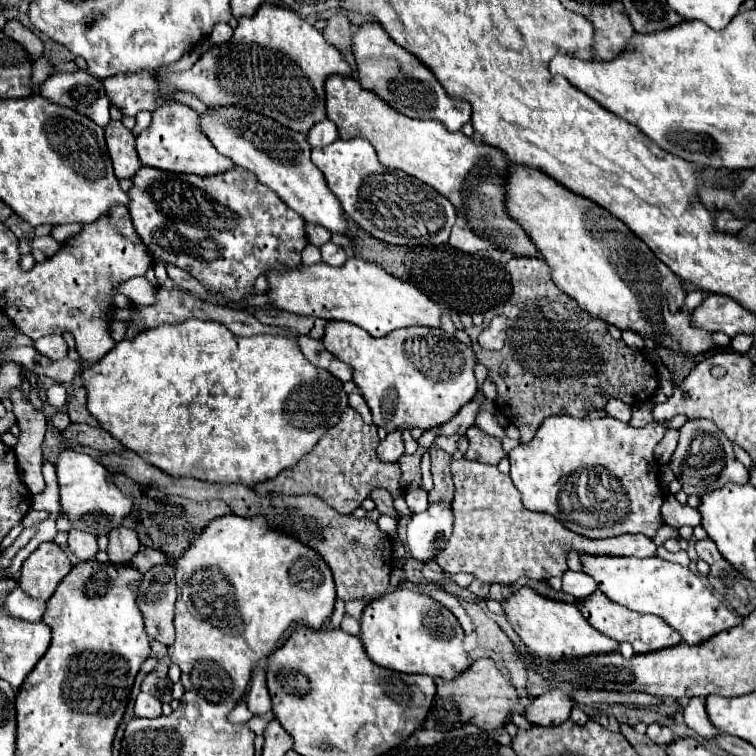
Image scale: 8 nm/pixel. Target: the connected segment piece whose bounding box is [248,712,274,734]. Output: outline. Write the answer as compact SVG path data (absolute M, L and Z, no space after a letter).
M266 712L266 714L262 714L262 716L254 716L254 718L248 722L248 726L250 726L256 734L264 734L264 728L266 728L266 724L268 724L270 720L274 720L274 714L272 714L272 712Z

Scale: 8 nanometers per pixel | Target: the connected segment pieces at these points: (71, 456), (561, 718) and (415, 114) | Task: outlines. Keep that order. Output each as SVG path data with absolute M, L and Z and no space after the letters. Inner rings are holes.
M62 450L56 464L56 476L60 484L60 504L72 522L72 528L92 534L108 534L112 528L120 526L132 510L132 500L116 488L112 474L88 454Z
M560 688L532 700L526 708L526 718L536 726L558 726L570 718L574 700Z
M366 22L354 30L352 52L356 58L360 86L386 100L394 110L402 112L404 116L418 120L440 120L450 132L456 132L466 122L470 122L470 104L464 100L450 98L436 80L436 76L426 66L422 66L416 56L394 44L378 22Z

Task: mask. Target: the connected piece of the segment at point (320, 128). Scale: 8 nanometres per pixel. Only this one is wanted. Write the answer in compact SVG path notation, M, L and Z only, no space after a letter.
M322 120L318 122L318 126L314 126L308 134L308 144L310 146L328 146L332 144L334 140L338 140L338 130L336 130L336 124L332 120Z

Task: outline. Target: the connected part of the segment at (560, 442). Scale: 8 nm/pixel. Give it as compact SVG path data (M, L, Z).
M550 416L542 422L542 426L538 428L536 436L526 442L526 444L520 444L518 448L514 448L510 452L510 478L514 482L514 486L520 490L522 494L522 502L528 510L538 510L538 512L546 512L546 514L552 514L554 518L558 518L568 530L576 532L576 534L582 534L586 538L610 538L610 536L620 536L620 534L644 534L644 536L654 536L656 530L662 526L662 514L660 514L660 508L664 504L664 494L662 494L662 488L660 488L660 482L658 482L658 460L654 456L654 448L656 444L662 440L666 428L660 424L660 422L650 422L646 424L644 428L632 428L616 418L594 418L594 420L580 420L580 418L574 418L574 416Z

